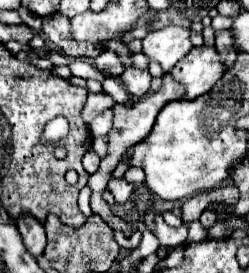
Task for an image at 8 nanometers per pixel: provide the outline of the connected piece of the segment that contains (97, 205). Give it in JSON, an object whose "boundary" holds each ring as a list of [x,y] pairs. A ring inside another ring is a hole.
{"boundary":[[[169,72],[163,75],[162,80],[162,88],[160,88],[158,92],[154,92],[152,96],[148,96],[148,98],[142,98],[142,100],[134,102],[132,106],[114,104],[114,108],[112,108],[112,112],[114,112],[114,126],[112,126],[112,130],[110,130],[110,134],[108,134],[108,154],[106,154],[106,158],[102,158],[98,172],[92,174],[90,180],[88,180],[88,188],[92,190],[92,198],[90,198],[92,210],[94,210],[98,216],[102,216],[104,220],[108,220],[108,224],[110,224],[112,230],[122,230],[126,236],[130,234],[130,226],[124,226],[124,220],[116,218],[116,216],[110,212],[110,206],[108,206],[106,200],[102,198],[102,192],[106,190],[106,184],[108,184],[108,180],[110,180],[110,174],[112,174],[112,170],[116,168],[116,164],[120,162],[120,158],[124,156],[124,152],[126,152],[128,148],[136,146],[138,142],[142,142],[142,140],[150,134],[150,130],[152,130],[152,126],[154,126],[154,122],[156,122],[158,112],[160,112],[168,102],[180,100],[182,96],[184,96],[185,88],[180,88],[171,78]]]}

